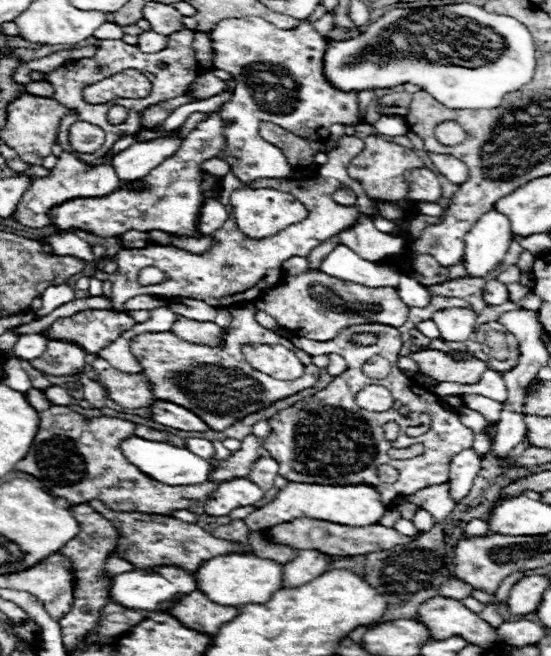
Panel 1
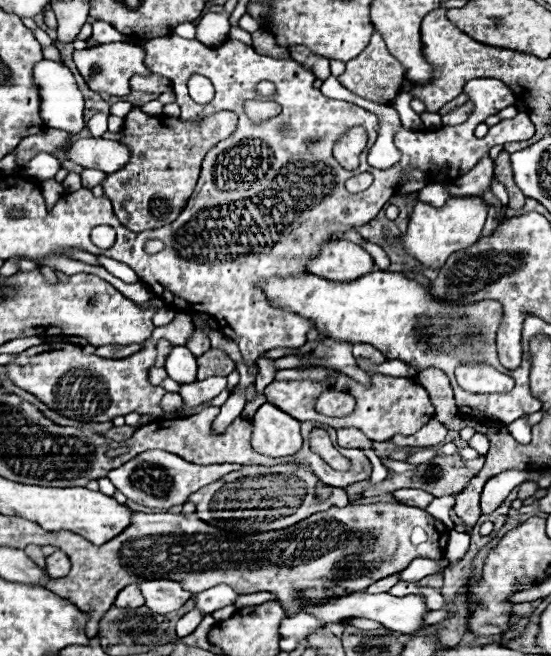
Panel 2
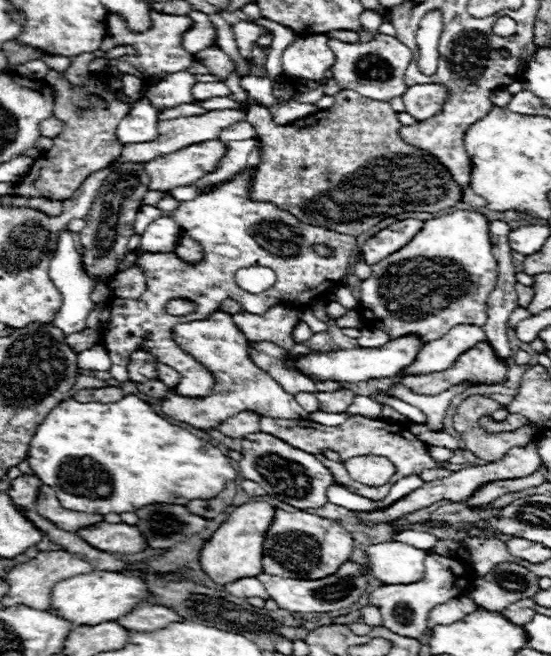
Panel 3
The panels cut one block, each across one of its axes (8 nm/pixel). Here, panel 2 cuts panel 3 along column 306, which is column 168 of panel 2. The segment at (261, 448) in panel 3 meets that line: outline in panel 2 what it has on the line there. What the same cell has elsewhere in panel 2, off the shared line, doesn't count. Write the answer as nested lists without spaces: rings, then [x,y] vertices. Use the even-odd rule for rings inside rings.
[[[152,450],[152,452],[144,452],[140,456],[136,456],[134,460],[130,460],[128,464],[108,472],[110,482],[130,500],[148,506],[148,508],[172,508],[176,504],[184,504],[186,498],[196,492],[198,488],[216,482],[220,476],[226,476],[230,472],[242,470],[240,464],[222,464],[222,466],[196,466],[190,464],[170,452],[160,452],[160,450]]]

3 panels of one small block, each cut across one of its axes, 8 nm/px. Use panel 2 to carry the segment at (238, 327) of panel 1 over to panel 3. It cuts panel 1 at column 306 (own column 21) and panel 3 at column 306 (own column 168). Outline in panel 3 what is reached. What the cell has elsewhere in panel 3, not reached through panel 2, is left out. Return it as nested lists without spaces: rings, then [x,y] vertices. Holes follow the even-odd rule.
[[[298,322],[296,328],[294,328],[294,332],[292,332],[292,336],[294,336],[294,341],[296,343],[308,340],[313,334],[313,331],[308,328],[308,324],[304,324],[304,322]]]

